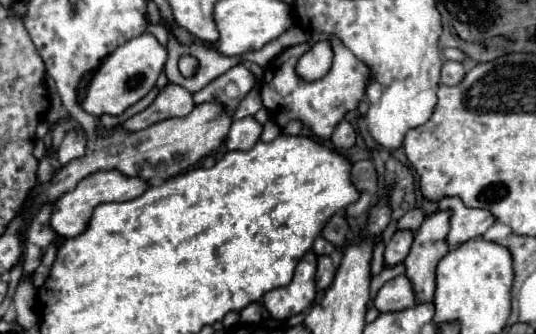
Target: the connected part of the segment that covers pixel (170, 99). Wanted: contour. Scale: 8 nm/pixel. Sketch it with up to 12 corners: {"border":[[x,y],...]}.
{"border":[[169,83],[145,111],[115,129],[131,133],[193,111],[191,93]]}

